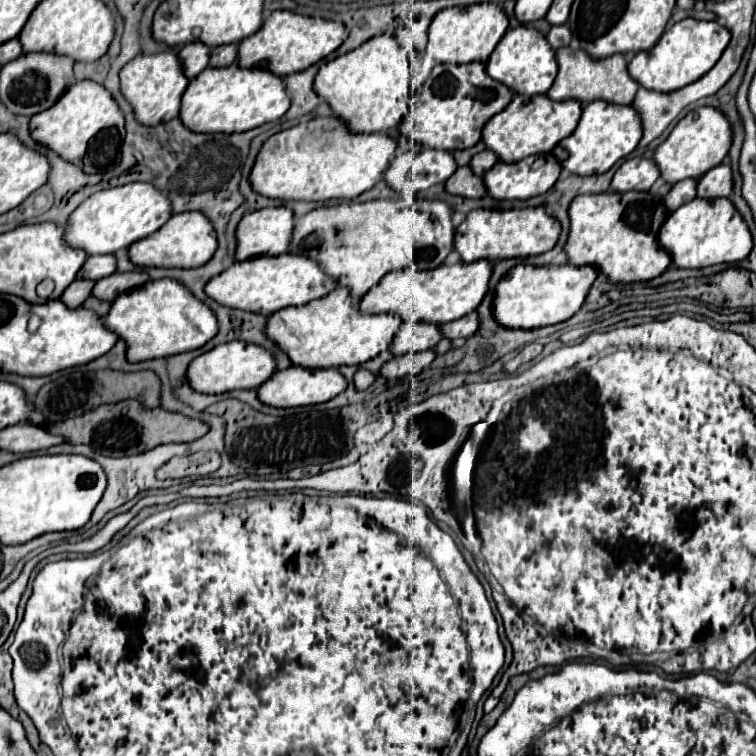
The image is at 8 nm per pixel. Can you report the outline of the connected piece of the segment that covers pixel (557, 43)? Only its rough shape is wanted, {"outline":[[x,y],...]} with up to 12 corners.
{"outline":[[552,27],[546,35],[554,49],[566,47],[572,41],[570,27]]}

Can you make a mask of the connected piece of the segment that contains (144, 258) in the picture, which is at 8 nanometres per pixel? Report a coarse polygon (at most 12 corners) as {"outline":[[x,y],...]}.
{"outline":[[174,215],[132,243],[140,267],[202,267],[218,249],[212,221]]}

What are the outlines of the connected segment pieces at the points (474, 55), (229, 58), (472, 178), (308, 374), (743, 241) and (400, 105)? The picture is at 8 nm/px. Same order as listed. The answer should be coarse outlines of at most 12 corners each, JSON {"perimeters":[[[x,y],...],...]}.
{"perimeters":[[[496,3],[442,9],[426,53],[486,61],[508,31]],[[236,45],[212,47],[210,67],[238,59]],[[468,167],[446,181],[446,191],[472,199],[486,195],[484,179]],[[288,367],[258,389],[272,407],[318,405],[346,389],[338,369]],[[694,199],[658,243],[676,267],[750,255],[748,223],[730,199]],[[394,35],[322,65],[314,91],[350,131],[402,123],[426,81]]]}

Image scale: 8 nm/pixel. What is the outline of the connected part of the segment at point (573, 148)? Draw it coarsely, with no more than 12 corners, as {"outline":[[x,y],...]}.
{"outline":[[584,105],[552,153],[570,173],[606,173],[642,139],[630,105]]}

